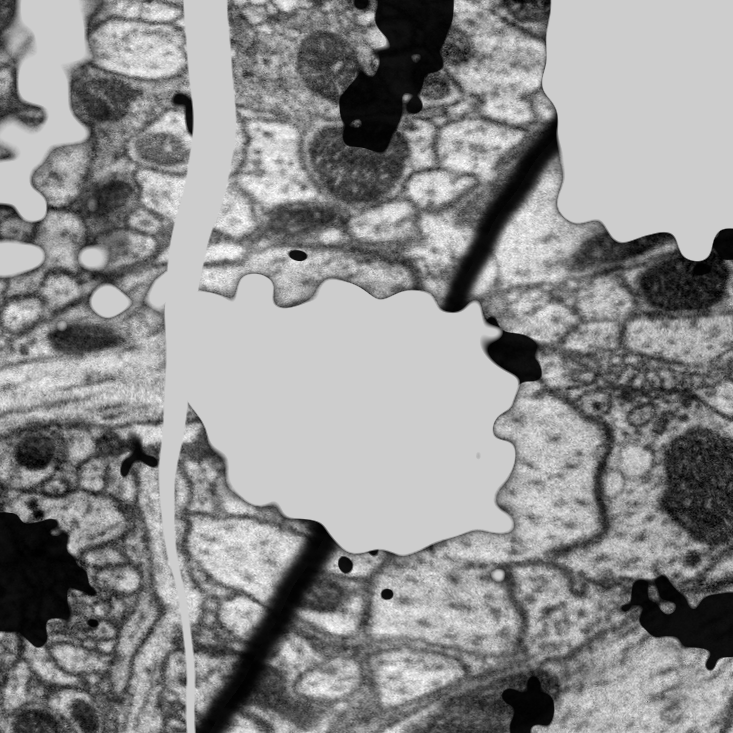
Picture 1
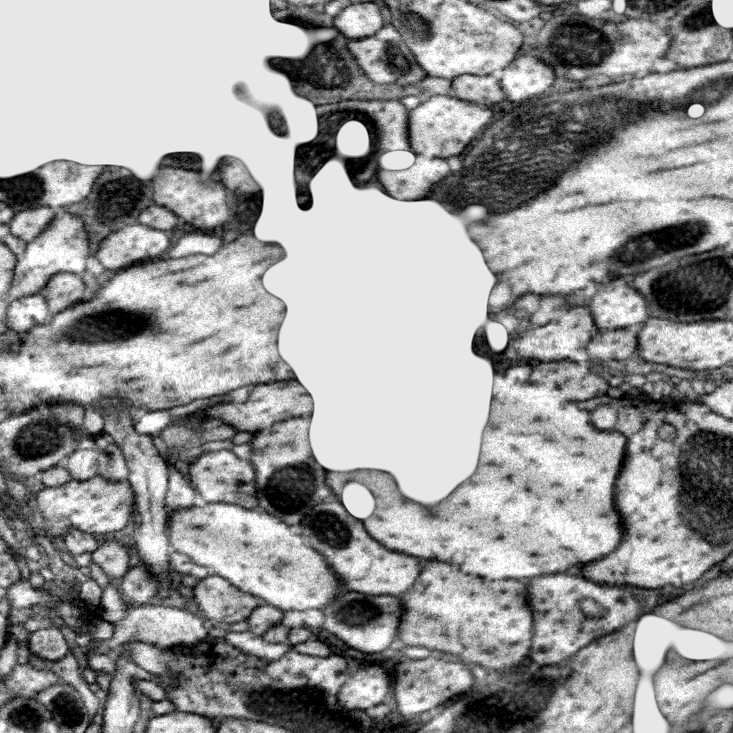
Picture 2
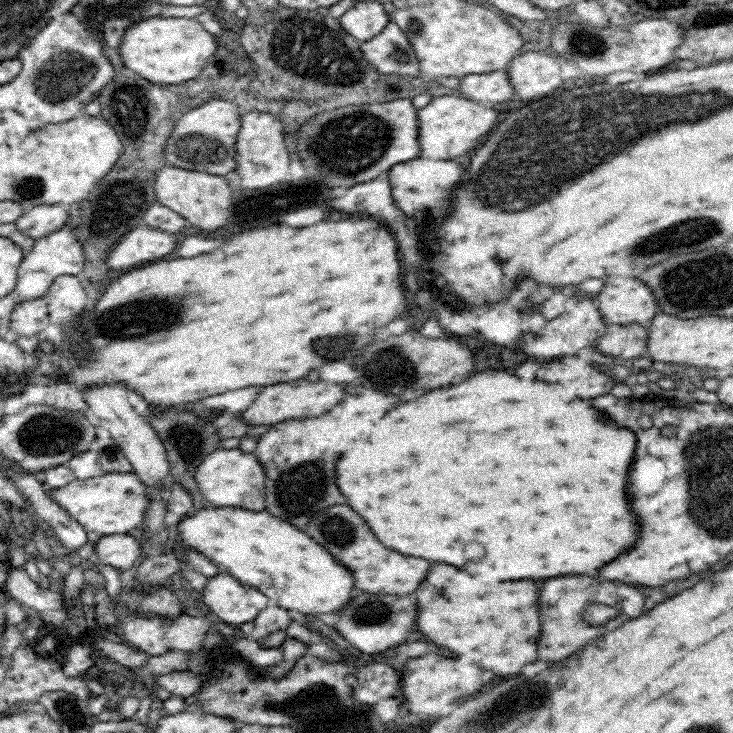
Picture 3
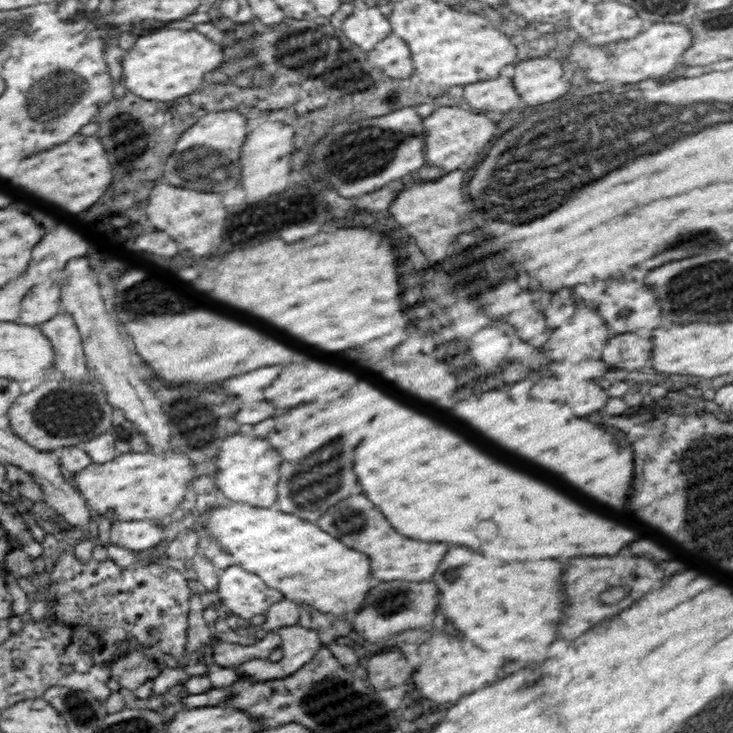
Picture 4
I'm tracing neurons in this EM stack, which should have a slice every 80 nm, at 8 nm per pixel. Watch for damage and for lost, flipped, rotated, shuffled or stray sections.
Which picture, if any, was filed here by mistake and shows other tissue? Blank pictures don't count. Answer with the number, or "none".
none

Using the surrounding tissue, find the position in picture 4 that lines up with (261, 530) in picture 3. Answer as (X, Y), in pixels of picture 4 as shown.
(265, 523)

